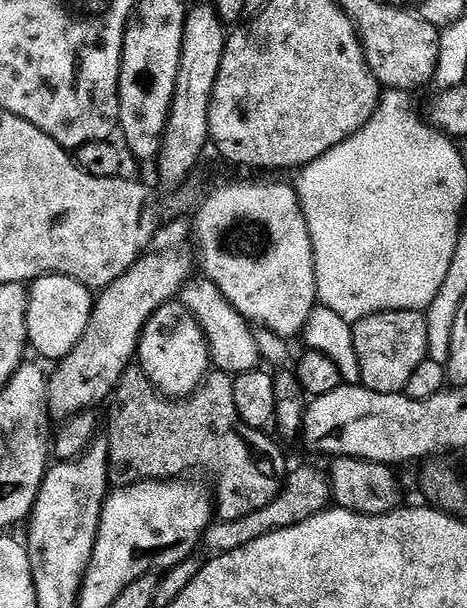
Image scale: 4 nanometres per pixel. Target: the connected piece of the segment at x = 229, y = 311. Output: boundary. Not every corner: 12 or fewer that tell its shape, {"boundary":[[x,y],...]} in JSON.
{"boundary":[[205,278],[180,300],[202,328],[211,363],[235,376],[261,359],[251,323]]}

